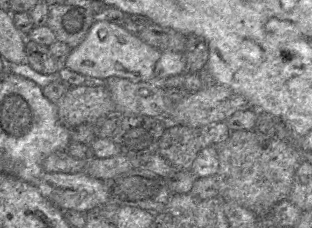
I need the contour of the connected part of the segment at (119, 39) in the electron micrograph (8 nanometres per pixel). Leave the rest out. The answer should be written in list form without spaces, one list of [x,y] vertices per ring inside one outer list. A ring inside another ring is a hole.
[[[100,16],[93,22],[84,40],[71,50],[65,67],[87,79],[107,79],[114,76],[131,81],[149,81],[154,80],[154,68],[160,56],[160,50]]]

